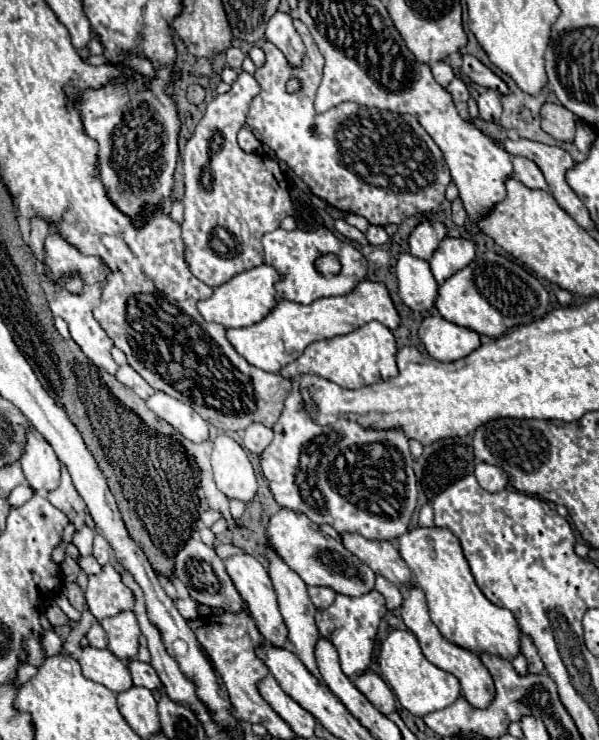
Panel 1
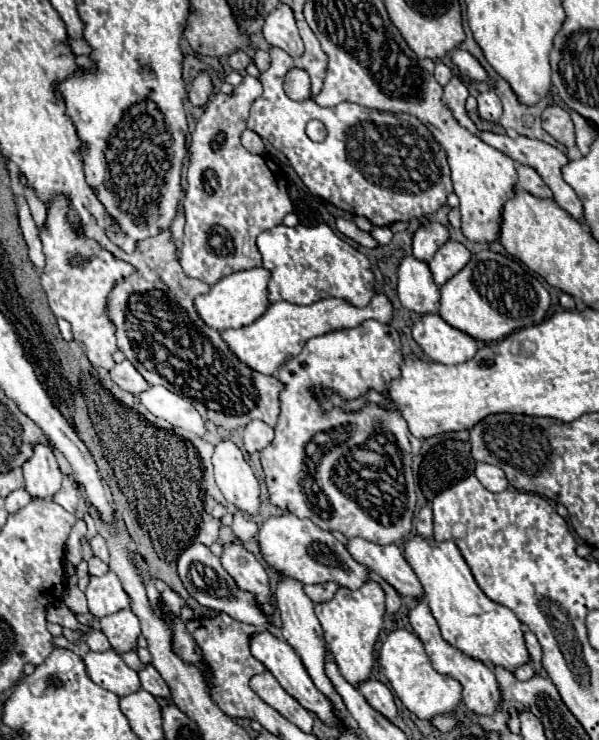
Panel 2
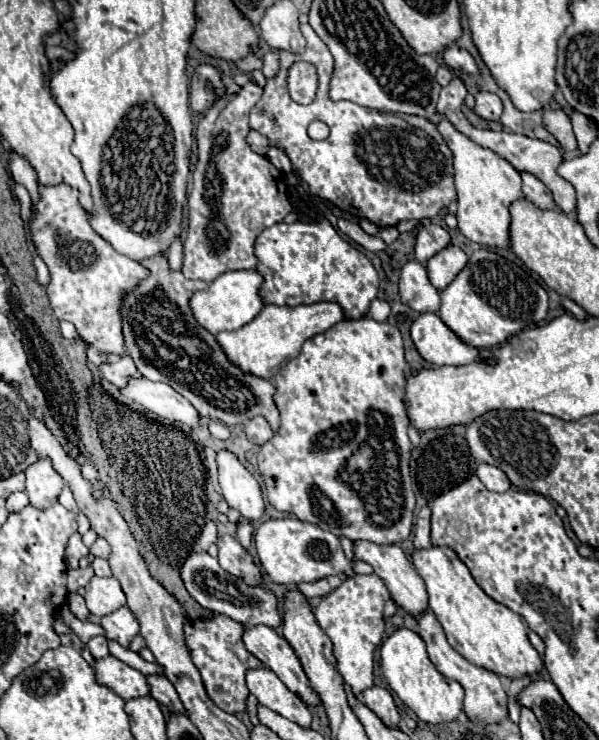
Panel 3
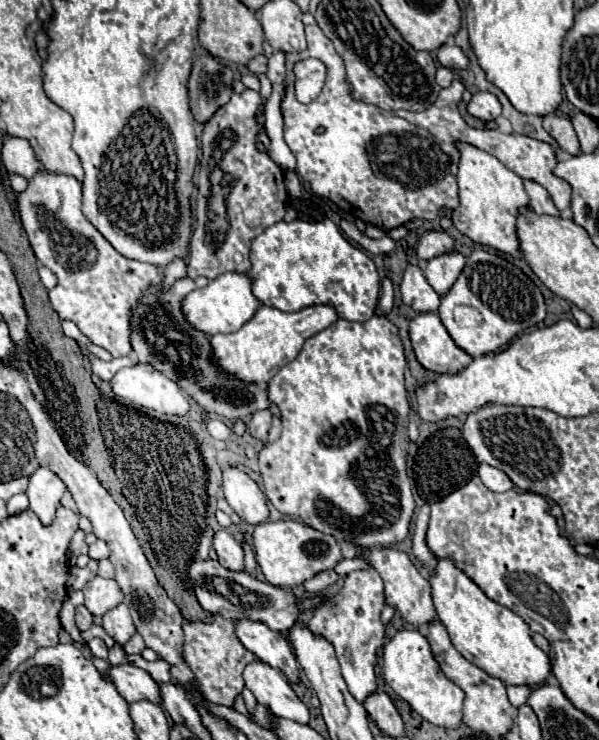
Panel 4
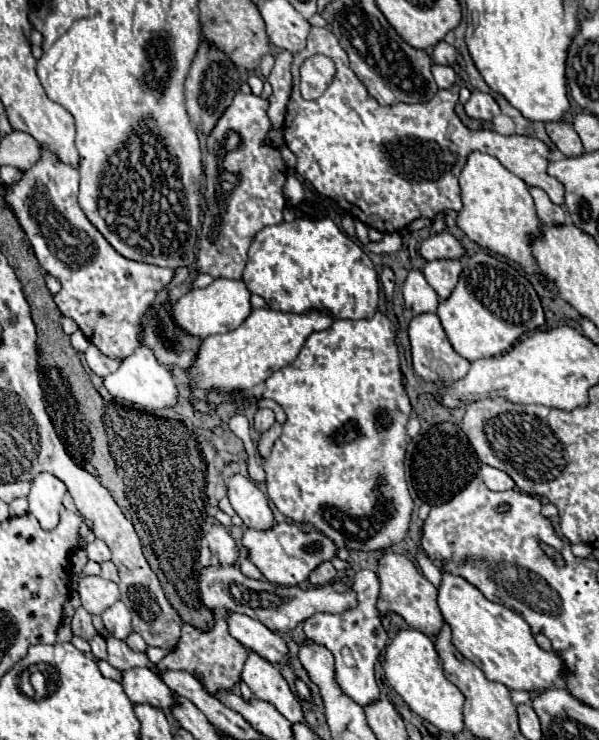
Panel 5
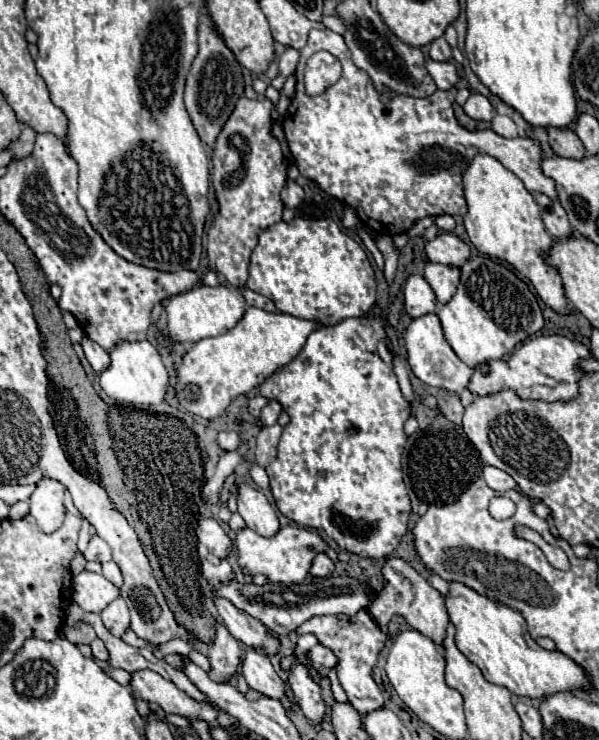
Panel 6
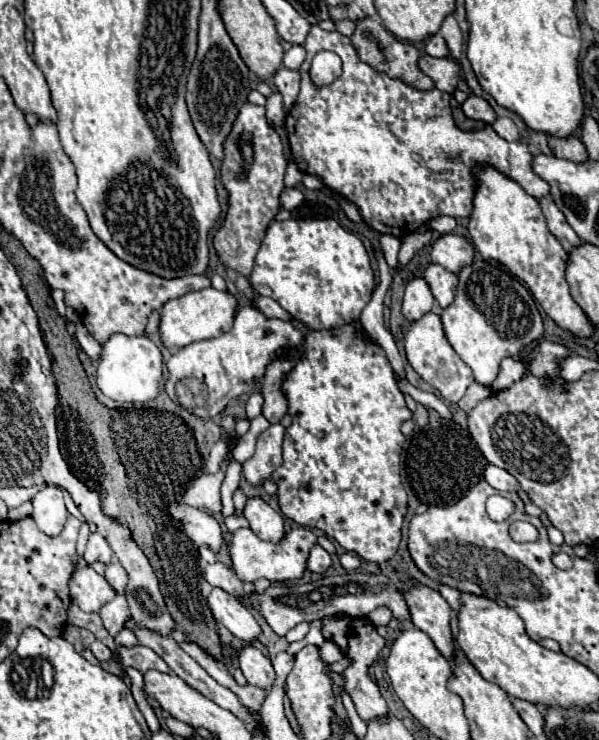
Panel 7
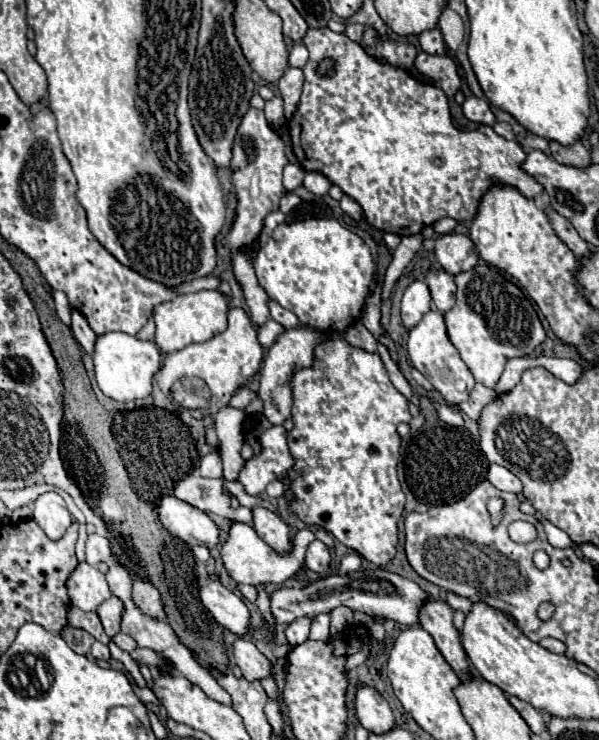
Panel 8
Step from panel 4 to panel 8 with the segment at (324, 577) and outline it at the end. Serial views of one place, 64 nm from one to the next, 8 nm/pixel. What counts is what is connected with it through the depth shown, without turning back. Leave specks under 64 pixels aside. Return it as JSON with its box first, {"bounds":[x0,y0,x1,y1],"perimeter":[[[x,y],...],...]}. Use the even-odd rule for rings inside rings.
{"bounds":[306,540,330,574],"perimeter":[[[314,540],[310,546],[308,546],[308,550],[306,550],[306,566],[310,568],[310,570],[314,570],[316,574],[326,574],[328,572],[328,568],[330,568],[330,550],[328,550],[328,546],[324,544],[324,542],[320,542],[320,540]]]}

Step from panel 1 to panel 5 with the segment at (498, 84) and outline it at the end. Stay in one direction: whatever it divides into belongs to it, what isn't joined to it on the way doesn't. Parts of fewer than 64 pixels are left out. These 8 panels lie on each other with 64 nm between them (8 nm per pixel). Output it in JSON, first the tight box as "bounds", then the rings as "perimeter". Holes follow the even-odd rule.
{"bounds":[432,40,456,66],"perimeter":[[[440,40],[436,46],[434,46],[434,52],[432,52],[432,60],[436,64],[446,64],[446,66],[454,66],[456,64],[456,48],[446,44],[444,40]]]}

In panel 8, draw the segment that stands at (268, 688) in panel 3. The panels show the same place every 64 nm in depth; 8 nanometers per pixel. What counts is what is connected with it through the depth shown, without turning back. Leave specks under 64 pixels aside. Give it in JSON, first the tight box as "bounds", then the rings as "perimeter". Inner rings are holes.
{"bounds":[234,638,270,682],"perimeter":[[[248,638],[234,640],[234,662],[250,682],[270,676],[270,660]]]}

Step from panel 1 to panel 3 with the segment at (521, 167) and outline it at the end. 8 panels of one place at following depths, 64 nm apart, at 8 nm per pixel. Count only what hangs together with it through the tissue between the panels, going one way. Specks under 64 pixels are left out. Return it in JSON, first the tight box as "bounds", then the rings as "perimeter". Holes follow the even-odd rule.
{"bounds":[522,172,556,210],"perimeter":[[[528,172],[522,174],[522,192],[524,192],[526,200],[532,202],[540,210],[554,210],[556,208],[550,190],[536,176],[532,176]]]}

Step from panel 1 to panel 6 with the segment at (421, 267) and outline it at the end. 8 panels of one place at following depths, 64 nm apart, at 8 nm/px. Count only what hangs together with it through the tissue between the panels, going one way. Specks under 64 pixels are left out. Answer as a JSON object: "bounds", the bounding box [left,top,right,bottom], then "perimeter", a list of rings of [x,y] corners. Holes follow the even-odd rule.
{"bounds":[404,276,436,318],"perimeter":[[[410,276],[404,286],[404,310],[408,316],[418,318],[434,312],[436,294],[422,276]]]}

